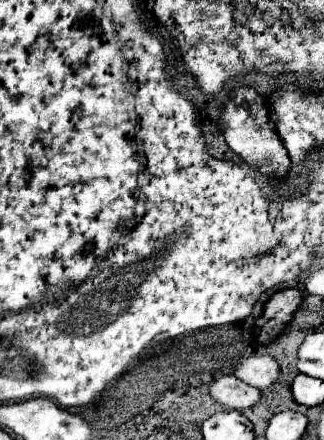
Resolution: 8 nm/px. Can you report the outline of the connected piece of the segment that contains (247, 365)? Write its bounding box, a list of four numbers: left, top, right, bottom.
[234,354,278,388]

